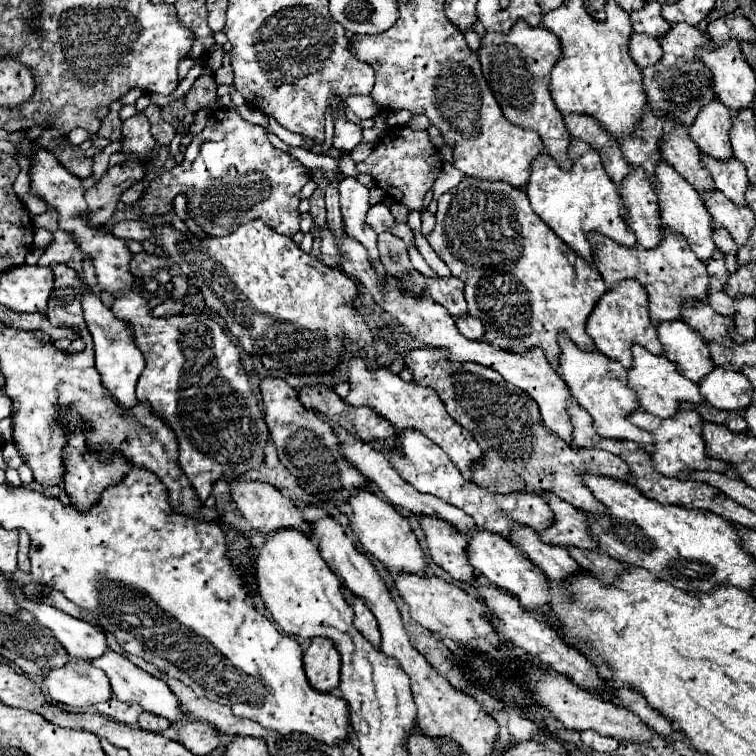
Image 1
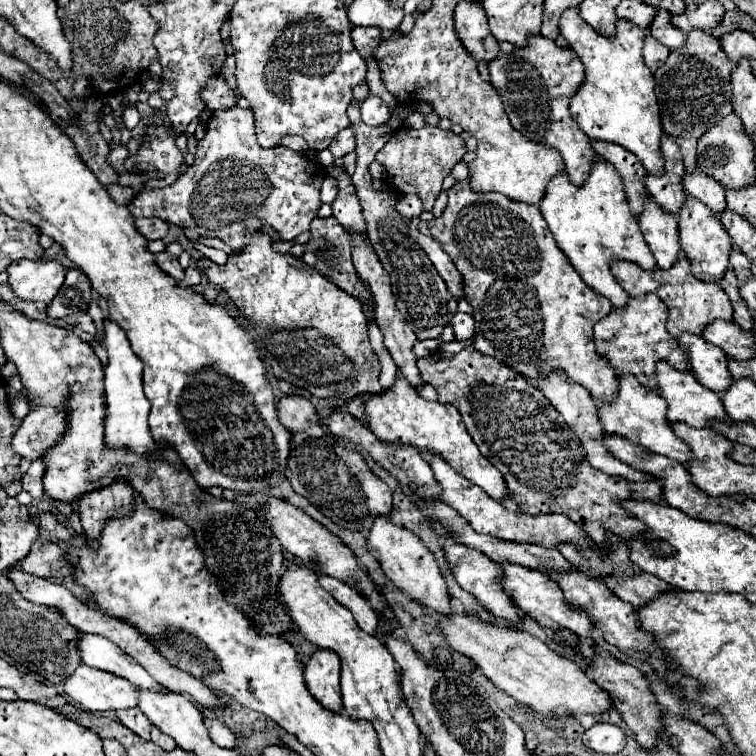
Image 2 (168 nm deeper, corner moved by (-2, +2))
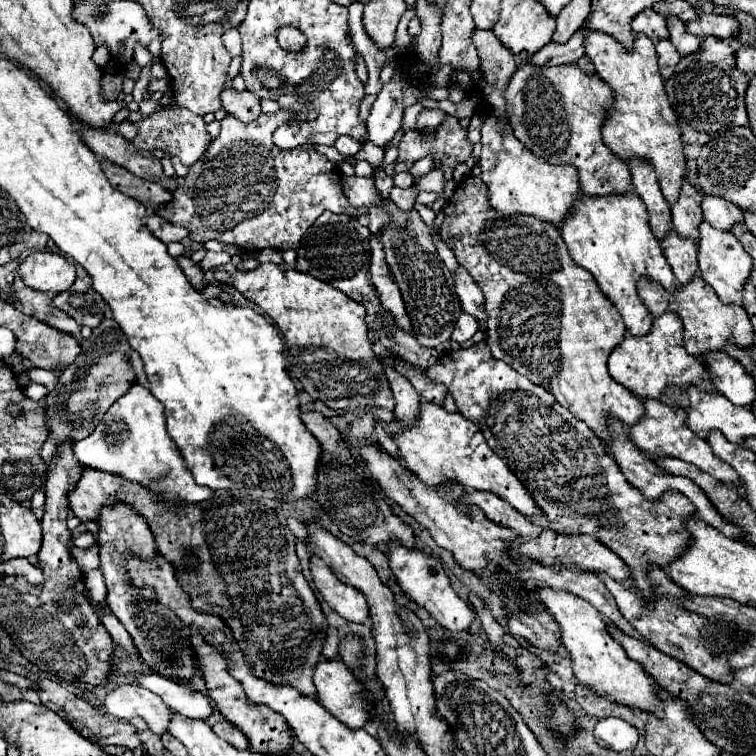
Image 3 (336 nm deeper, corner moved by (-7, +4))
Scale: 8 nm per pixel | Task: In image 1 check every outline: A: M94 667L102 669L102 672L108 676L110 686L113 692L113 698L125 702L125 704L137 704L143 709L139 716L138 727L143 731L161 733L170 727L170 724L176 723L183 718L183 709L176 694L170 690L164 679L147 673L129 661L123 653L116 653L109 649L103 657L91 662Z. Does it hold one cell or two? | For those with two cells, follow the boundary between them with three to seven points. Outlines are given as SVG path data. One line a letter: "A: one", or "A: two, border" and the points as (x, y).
A: two, border (143, 712), (149, 711), (160, 717), (163, 716), (171, 723)

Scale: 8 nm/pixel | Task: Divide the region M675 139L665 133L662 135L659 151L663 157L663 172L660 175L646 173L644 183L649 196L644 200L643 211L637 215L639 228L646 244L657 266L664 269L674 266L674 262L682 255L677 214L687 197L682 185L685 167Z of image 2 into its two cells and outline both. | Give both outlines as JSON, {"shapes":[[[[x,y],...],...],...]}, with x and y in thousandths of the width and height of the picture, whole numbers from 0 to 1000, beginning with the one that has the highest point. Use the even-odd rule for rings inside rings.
{"shapes":[[[[877,177],[872,200],[877,208],[877,228],[873,231],[854,229],[852,242],[858,259],[880,279],[897,283],[909,261],[902,245],[906,221],[894,183]]],[[[857,259],[843,291],[869,352],[878,356],[892,352],[902,337],[896,283],[880,279]]]]}

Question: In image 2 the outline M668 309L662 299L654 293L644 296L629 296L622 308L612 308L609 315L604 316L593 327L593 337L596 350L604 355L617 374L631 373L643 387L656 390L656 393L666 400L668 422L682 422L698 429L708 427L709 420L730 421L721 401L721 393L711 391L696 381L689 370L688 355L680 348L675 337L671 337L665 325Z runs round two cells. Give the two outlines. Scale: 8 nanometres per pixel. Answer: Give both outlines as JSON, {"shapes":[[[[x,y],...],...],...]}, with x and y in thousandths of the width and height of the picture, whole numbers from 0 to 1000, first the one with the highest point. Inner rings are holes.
{"shapes":[[[[865,388],[852,392],[832,392],[823,407],[810,407],[806,417],[799,418],[784,433],[788,463],[799,470],[816,495],[835,493],[851,512],[866,516],[868,479],[882,478],[898,491],[911,489],[910,470],[899,460],[893,446],[888,446],[880,430],[884,409],[876,396]]],[[[873,476],[868,479],[866,503],[869,503],[868,520],[881,529],[884,558],[902,558],[927,567],[938,563],[938,556],[967,556],[958,542],[954,520],[940,517],[923,507],[914,489],[898,491],[882,478]]]]}

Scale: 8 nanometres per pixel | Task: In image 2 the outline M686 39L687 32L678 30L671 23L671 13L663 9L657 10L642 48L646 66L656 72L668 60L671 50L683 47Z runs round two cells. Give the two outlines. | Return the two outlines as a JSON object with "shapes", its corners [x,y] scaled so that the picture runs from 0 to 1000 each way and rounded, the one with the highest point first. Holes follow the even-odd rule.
{"shapes":[[[[877,12],[869,13],[866,17],[857,44],[885,66],[897,65],[907,58],[909,42],[892,36],[892,32],[888,30],[888,17]]],[[[858,44],[856,45],[852,52],[849,71],[852,82],[860,93],[868,95],[868,93],[884,79],[886,70],[888,66],[882,65],[878,58],[872,57],[872,54],[860,48]]]]}

